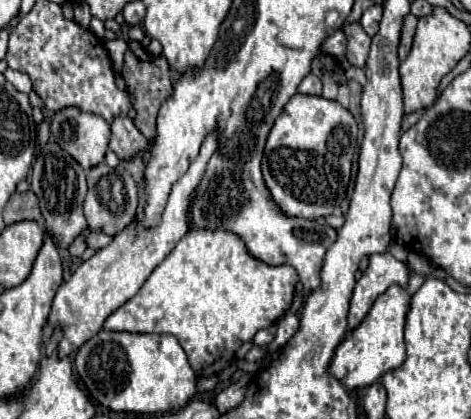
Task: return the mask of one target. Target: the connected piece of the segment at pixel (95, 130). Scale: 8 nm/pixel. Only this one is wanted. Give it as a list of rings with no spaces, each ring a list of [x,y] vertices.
[[[67,106],[57,110],[51,118],[49,118],[49,130],[51,130],[51,138],[67,152],[71,154],[85,170],[93,168],[97,162],[105,160],[105,152],[109,148],[109,124],[97,116],[97,114],[89,114],[79,110],[77,106]]]

